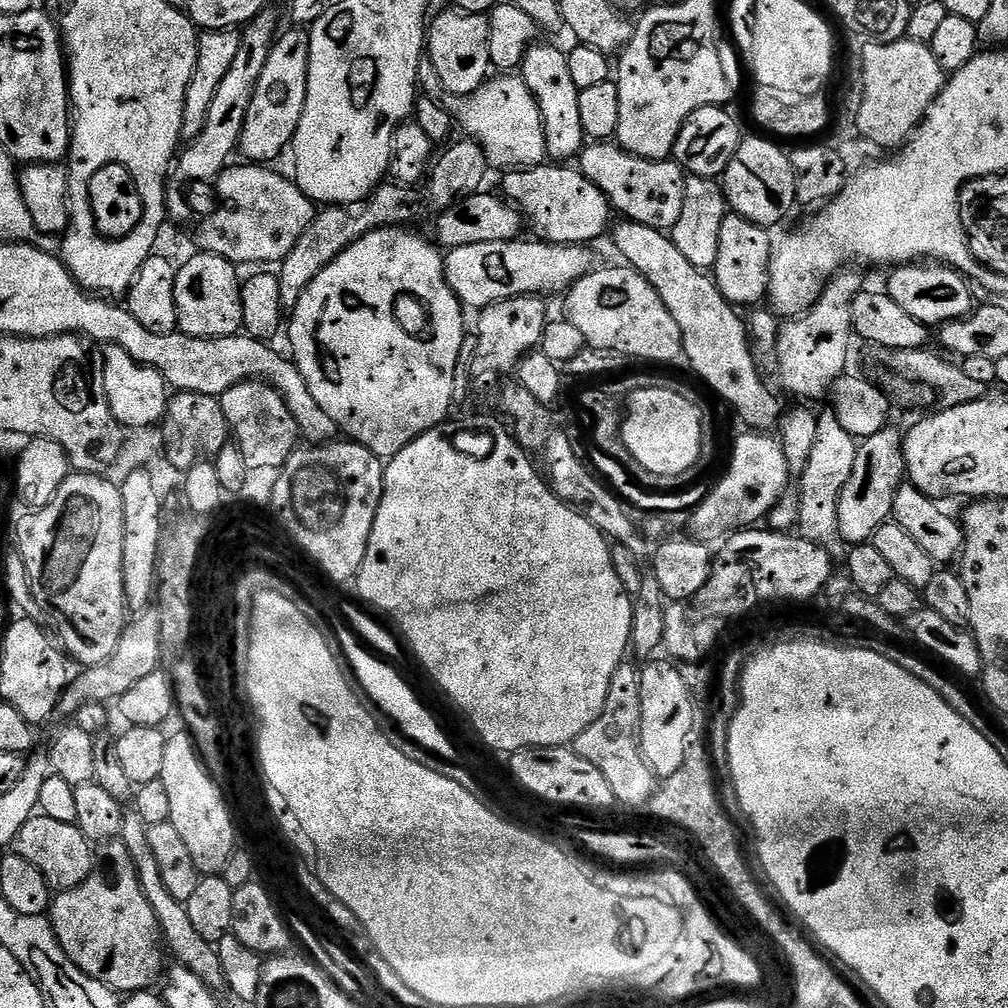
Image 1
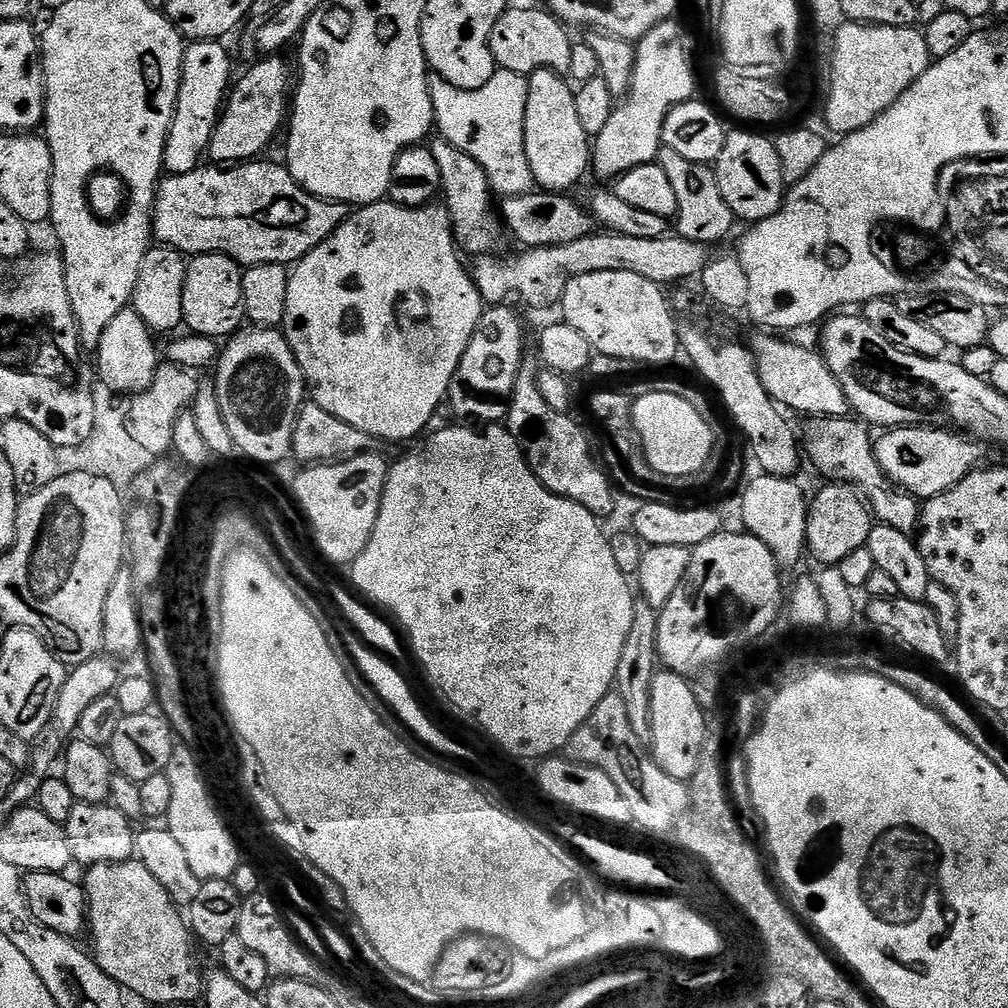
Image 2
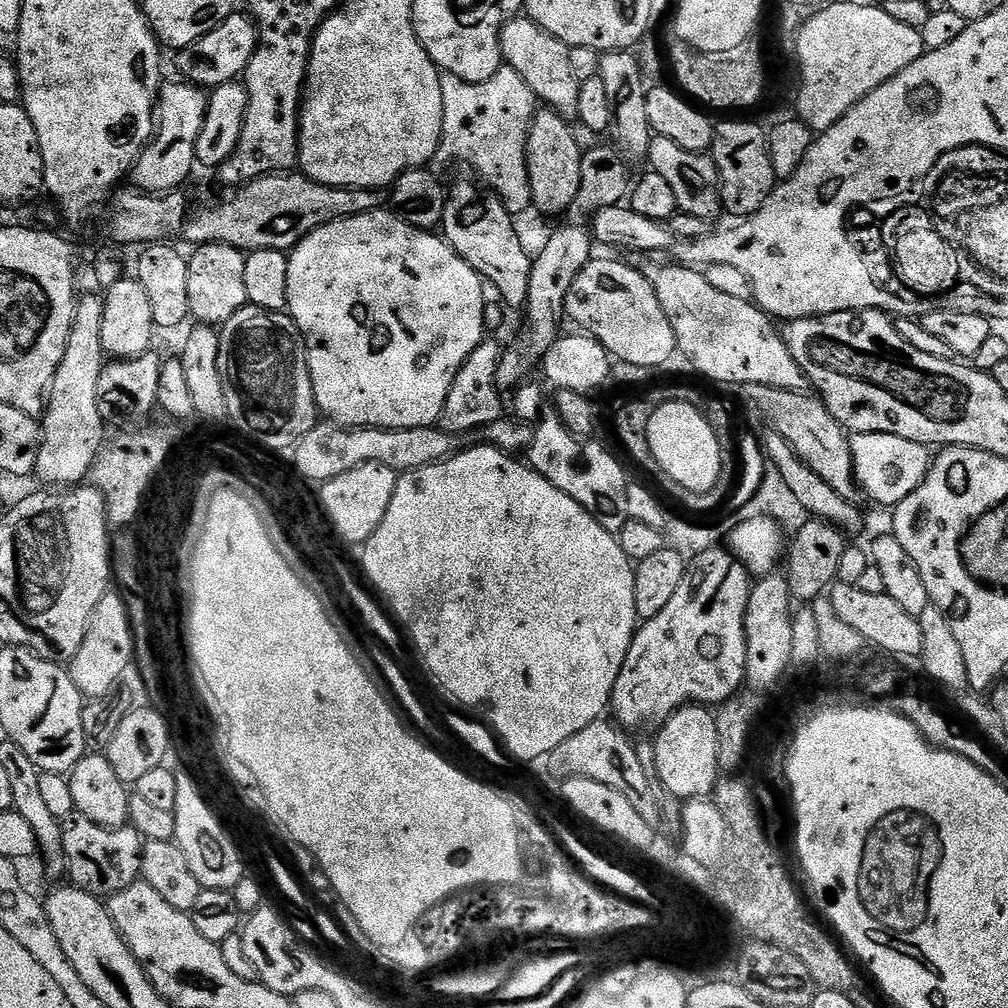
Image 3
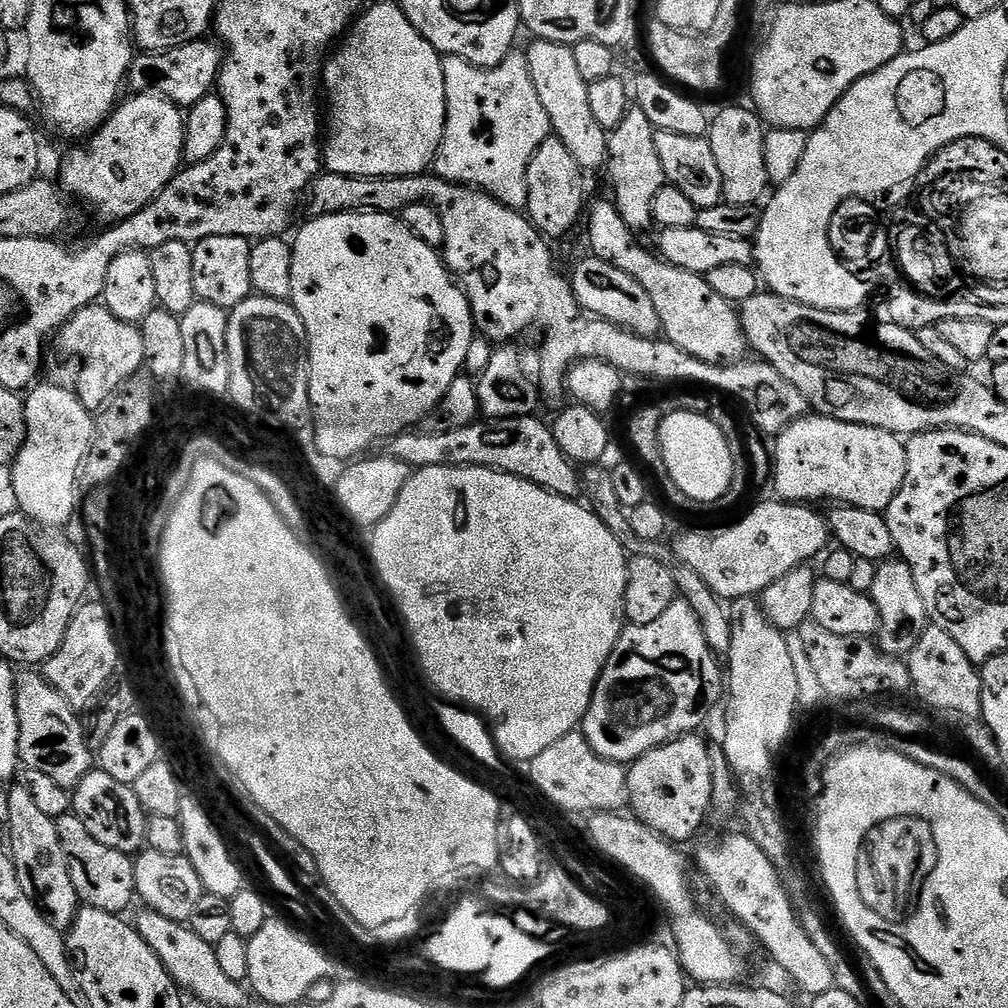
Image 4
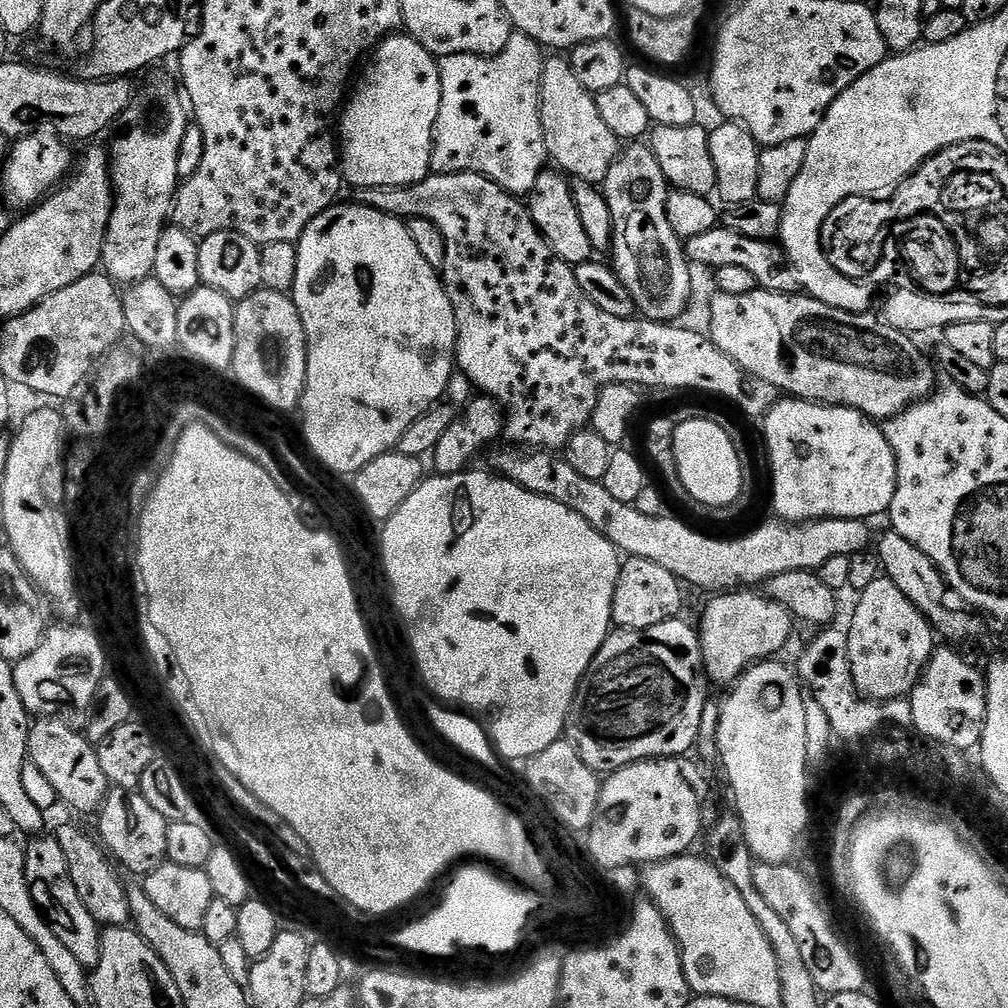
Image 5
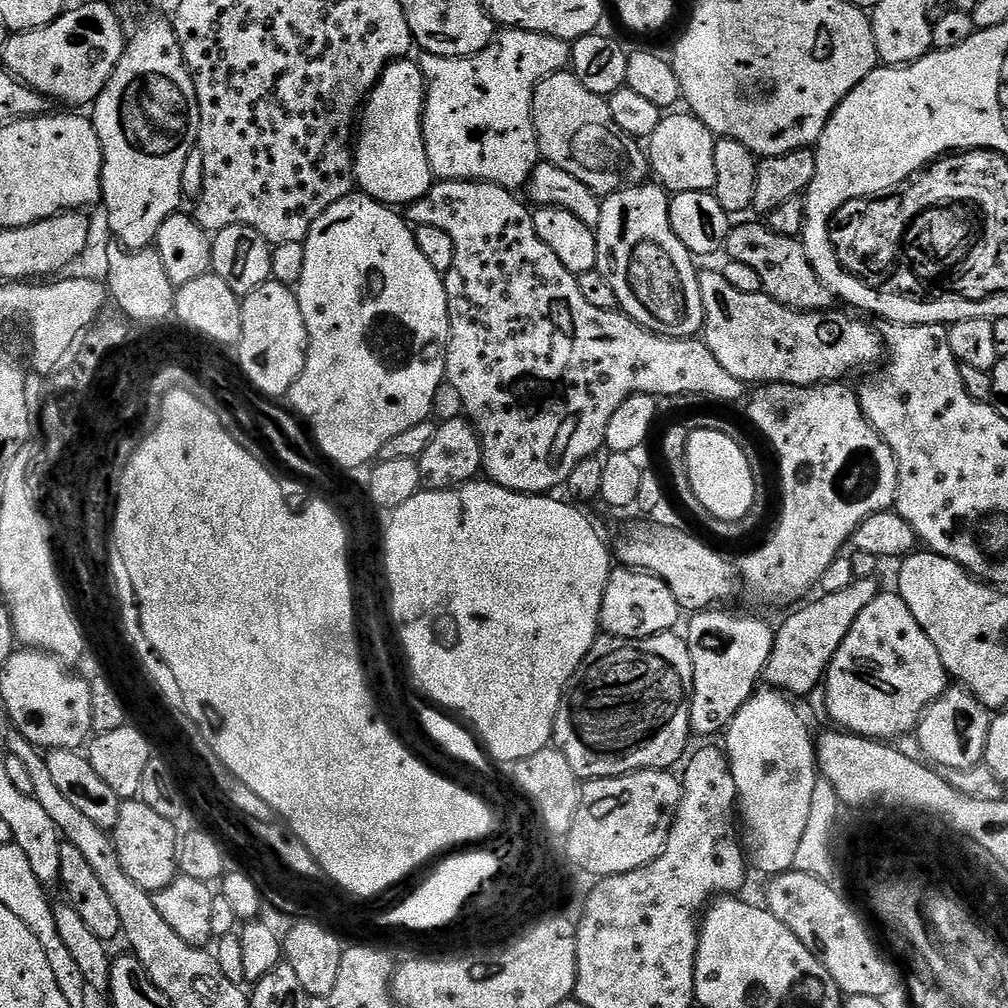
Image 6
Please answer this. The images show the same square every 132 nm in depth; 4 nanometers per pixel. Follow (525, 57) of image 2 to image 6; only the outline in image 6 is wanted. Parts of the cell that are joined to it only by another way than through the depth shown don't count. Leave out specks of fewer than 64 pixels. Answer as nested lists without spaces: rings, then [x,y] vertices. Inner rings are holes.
[[[571,71],[551,72],[537,84],[532,95],[532,121],[541,157],[590,186],[601,198],[649,179],[650,165],[645,149],[617,130],[607,99],[586,90]]]

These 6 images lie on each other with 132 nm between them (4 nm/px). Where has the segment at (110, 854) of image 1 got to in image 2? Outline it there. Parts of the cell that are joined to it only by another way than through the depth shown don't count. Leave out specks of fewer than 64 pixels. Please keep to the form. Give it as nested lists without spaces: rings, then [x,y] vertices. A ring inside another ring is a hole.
[[[135,858],[113,864],[94,864],[82,879],[86,924],[92,928],[91,955],[96,964],[110,979],[115,980],[125,993],[137,996],[148,1004],[192,1004],[201,999],[205,969],[200,969],[200,956],[196,953],[197,941],[181,909],[172,903],[170,894],[162,890],[158,878]]]

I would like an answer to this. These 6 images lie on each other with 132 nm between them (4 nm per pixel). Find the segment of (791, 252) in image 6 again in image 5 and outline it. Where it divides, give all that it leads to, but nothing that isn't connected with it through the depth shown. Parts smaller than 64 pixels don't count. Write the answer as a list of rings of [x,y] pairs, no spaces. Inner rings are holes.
[[[717,226],[706,234],[698,234],[698,238],[687,240],[686,251],[688,259],[693,265],[701,264],[702,267],[709,268],[709,270],[722,266],[743,266],[749,274],[754,274],[757,285],[765,292],[796,294],[801,291],[796,267],[788,261],[788,256],[779,243],[758,238],[745,238],[734,230]]]

